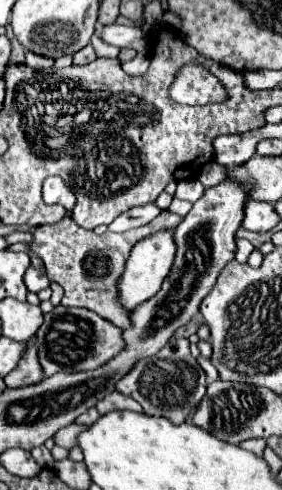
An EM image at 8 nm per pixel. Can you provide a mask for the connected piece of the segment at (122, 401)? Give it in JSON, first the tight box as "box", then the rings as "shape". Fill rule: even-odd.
{"box":[96,391,142,415],"shape":[[[118,391],[106,395],[106,399],[102,399],[102,401],[96,405],[96,409],[98,409],[100,415],[106,415],[106,413],[110,413],[110,411],[124,411],[124,409],[142,413],[142,407],[140,407],[134,399],[130,399],[130,397],[126,397],[126,395],[120,395]]]}

